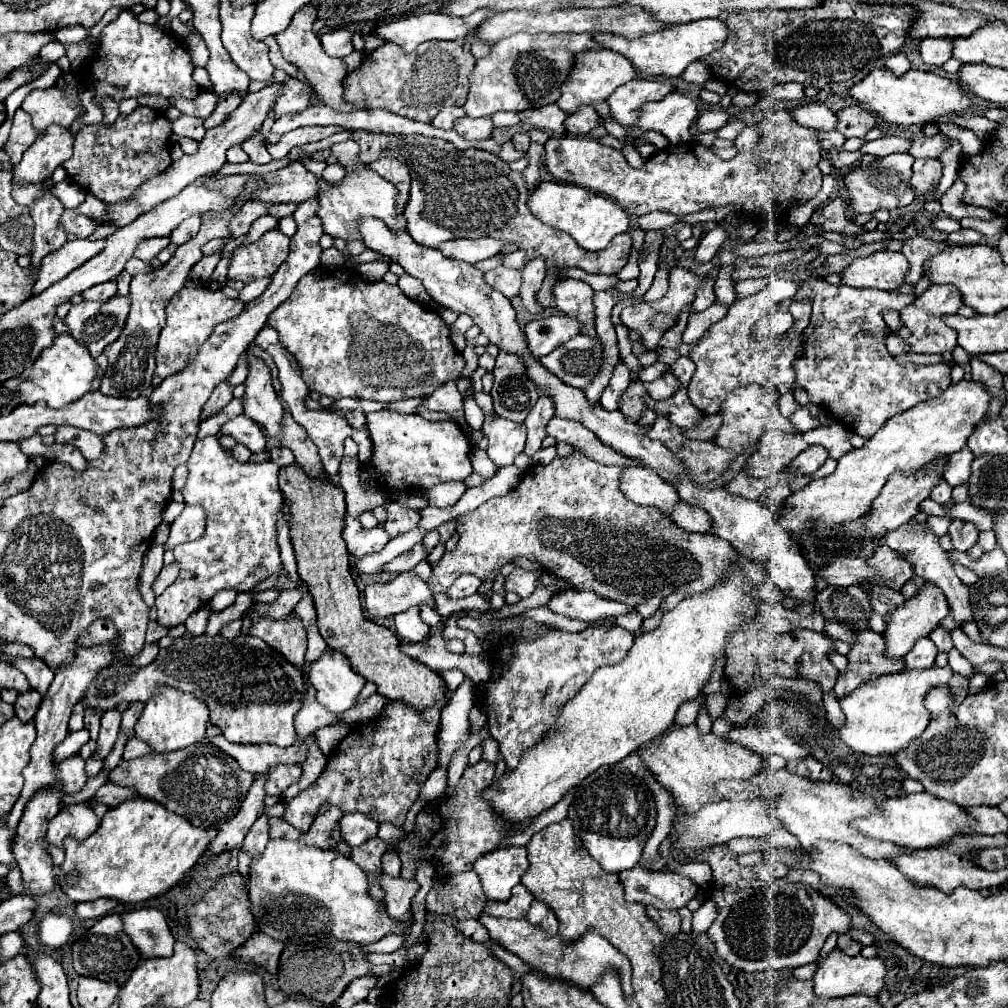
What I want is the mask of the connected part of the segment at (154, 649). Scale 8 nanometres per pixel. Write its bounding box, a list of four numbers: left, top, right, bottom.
[130,643,158,668]

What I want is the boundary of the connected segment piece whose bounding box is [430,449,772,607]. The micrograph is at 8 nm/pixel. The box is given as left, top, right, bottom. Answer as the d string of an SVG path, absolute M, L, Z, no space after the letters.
M578 449L566 457L554 457L554 461L548 465L532 465L524 473L518 487L514 487L508 495L490 499L478 509L458 517L458 545L452 553L444 553L438 565L432 567L434 575L430 589L444 593L464 573L472 573L480 581L486 581L494 571L516 557L526 557L540 563L548 573L570 583L576 591L594 591L600 597L620 601L628 607L636 607L654 597L666 599L670 593L692 595L706 591L708 587L716 585L720 571L724 571L728 563L738 563L744 567L746 575L752 577L756 585L772 583L764 567L742 559L730 543L724 543L724 539L712 533L686 533L670 517L660 515L660 511L640 507L626 499L620 491L622 469L624 467L618 465L602 465Z

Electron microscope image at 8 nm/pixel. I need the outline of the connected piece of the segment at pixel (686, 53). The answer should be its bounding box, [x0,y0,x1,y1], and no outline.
[596,19,730,77]

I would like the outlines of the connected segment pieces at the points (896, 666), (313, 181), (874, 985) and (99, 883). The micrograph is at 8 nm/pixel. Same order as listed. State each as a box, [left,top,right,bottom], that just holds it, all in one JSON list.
[[834,629,906,701],[254,163,320,203],[814,949,886,997],[56,797,216,905]]

